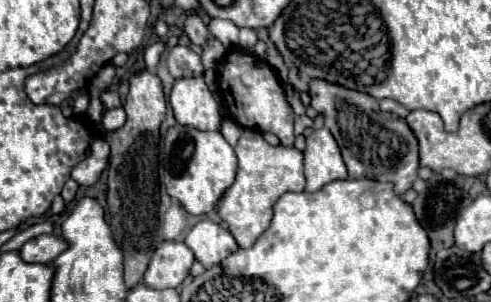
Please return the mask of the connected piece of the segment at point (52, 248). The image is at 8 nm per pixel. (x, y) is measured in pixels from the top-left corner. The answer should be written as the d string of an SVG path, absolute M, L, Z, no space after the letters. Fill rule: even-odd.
M38 235L20 249L20 255L28 263L52 263L56 255L60 255L66 247L68 243L62 237Z

